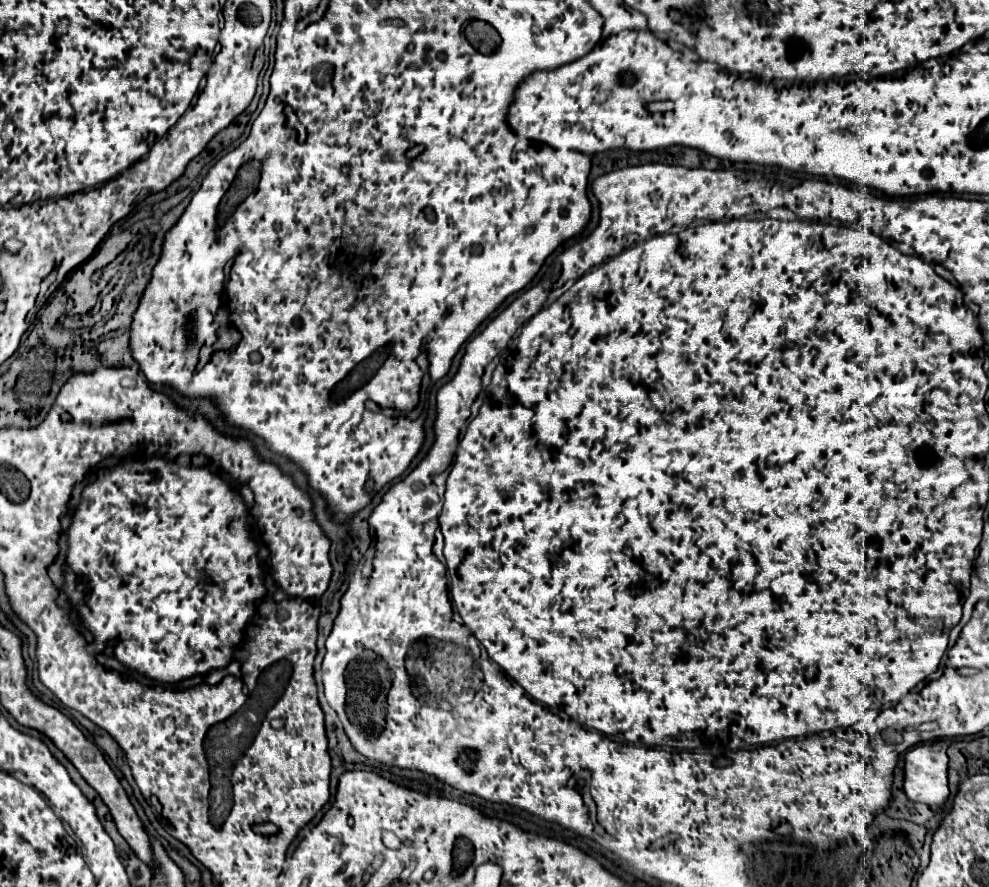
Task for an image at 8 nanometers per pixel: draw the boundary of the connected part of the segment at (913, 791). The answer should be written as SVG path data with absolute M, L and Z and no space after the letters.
M934 742L918 744L906 754L904 766L904 792L912 802L926 806L944 806L948 788L948 762L946 751L949 743L936 748Z

